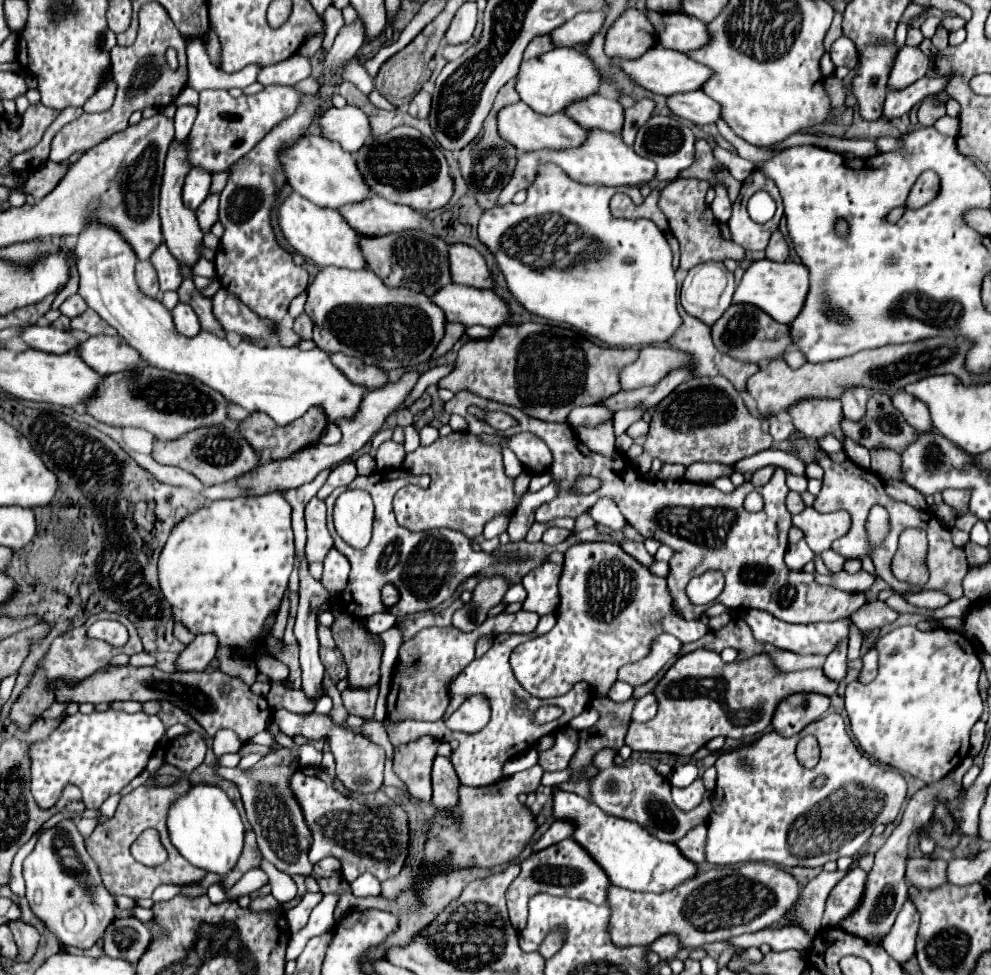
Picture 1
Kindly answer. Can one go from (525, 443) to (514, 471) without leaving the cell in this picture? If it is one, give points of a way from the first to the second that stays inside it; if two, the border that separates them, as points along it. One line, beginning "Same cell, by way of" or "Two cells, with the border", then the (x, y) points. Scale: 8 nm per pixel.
Two cells, with the border (506, 444), (518, 456), (518, 460), (525, 467)

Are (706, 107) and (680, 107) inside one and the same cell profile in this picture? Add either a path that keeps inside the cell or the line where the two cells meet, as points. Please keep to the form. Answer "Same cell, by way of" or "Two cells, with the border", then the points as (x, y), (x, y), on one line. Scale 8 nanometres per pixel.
Same cell, by way of (694, 116)

